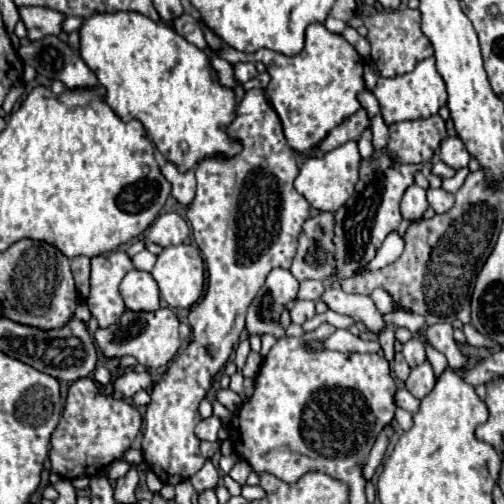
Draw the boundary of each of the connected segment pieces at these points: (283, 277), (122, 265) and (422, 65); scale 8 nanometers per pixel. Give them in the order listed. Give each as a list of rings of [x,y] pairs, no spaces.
[[[275,268],[249,306],[249,334],[273,334],[275,338],[283,338],[285,330],[279,326],[279,316],[283,308],[297,298],[297,290],[299,282],[295,276],[285,268]]]
[[[119,250],[91,258],[91,292],[87,306],[99,322],[99,328],[109,328],[123,316],[125,306],[119,296],[119,284],[129,270],[133,270],[133,262]]]
[[[425,58],[415,66],[413,72],[395,76],[395,78],[381,78],[377,82],[377,88],[373,90],[375,98],[381,104],[381,116],[387,126],[403,122],[403,120],[421,120],[435,116],[441,106],[447,104],[447,90],[445,80],[441,80],[441,74],[435,68],[435,58]]]

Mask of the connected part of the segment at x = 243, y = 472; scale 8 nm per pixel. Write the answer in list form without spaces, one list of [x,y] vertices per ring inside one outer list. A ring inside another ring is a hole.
[[[239,460],[239,462],[233,466],[233,470],[229,472],[229,476],[231,476],[233,480],[237,480],[239,484],[245,484],[245,480],[247,480],[249,474],[251,474],[251,468],[249,468],[249,464],[245,464],[245,460]]]

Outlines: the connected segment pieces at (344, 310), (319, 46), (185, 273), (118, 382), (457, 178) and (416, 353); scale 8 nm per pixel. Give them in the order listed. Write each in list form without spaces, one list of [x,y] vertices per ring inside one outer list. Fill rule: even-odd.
[[[329,286],[321,300],[337,314],[347,314],[353,316],[355,320],[363,322],[371,332],[377,332],[385,322],[381,318],[381,314],[377,312],[373,300],[369,296],[361,296],[361,294],[347,294],[341,288],[333,288]]]
[[[309,24],[305,48],[297,56],[285,56],[273,50],[241,54],[233,48],[225,48],[219,56],[231,64],[261,60],[267,66],[271,86],[265,94],[283,124],[283,134],[289,146],[301,154],[309,156],[331,128],[335,128],[361,108],[357,94],[365,90],[363,60],[341,34],[329,32],[325,24]]]
[[[179,244],[179,246],[169,246],[163,248],[163,252],[157,256],[157,264],[151,270],[151,276],[155,278],[161,298],[167,302],[171,308],[191,308],[203,294],[203,260],[201,252],[195,244]]]
[[[125,370],[113,380],[113,392],[125,400],[131,400],[131,396],[139,390],[147,390],[155,382],[153,374],[147,370]]]
[[[461,168],[461,170],[457,170],[457,174],[455,174],[453,178],[443,180],[443,190],[455,194],[455,192],[461,188],[461,184],[463,184],[463,180],[465,180],[467,174],[469,174],[469,168]]]
[[[411,338],[409,342],[403,344],[403,356],[407,360],[407,364],[411,368],[415,368],[417,364],[421,364],[425,360],[425,348],[423,348],[423,342],[419,338]]]

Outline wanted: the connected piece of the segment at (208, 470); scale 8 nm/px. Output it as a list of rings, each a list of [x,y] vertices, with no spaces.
[[[207,460],[207,462],[203,464],[203,468],[201,468],[195,476],[189,478],[189,482],[193,484],[193,488],[195,488],[197,492],[215,488],[215,486],[217,486],[217,480],[219,480],[219,472],[217,472],[217,468],[213,466],[211,460]]]

